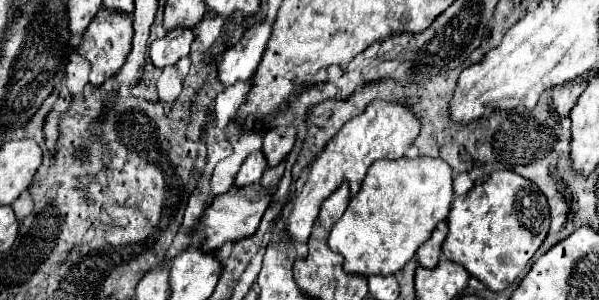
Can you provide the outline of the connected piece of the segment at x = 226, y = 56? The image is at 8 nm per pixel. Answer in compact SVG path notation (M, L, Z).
M266 22L254 24L236 46L228 48L220 56L218 80L224 84L224 88L232 86L238 80L248 80L256 72L260 58L266 50L270 32L272 32L270 24L266 24Z

